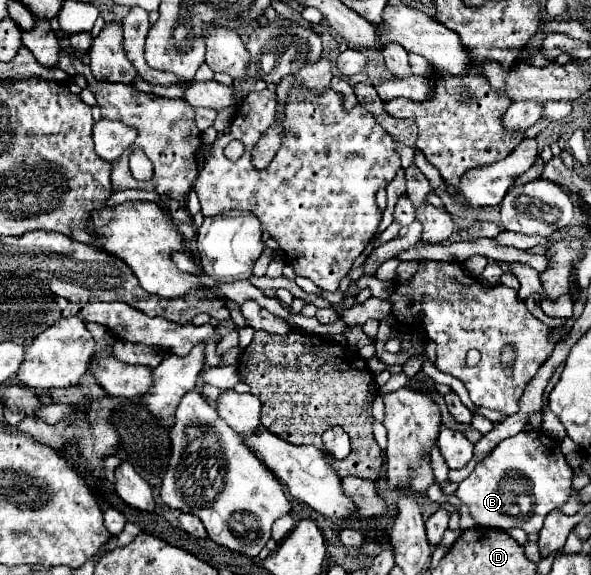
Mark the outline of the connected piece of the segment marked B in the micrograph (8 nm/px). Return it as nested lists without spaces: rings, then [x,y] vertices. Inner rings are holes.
[[[521,431],[499,443],[473,473],[459,483],[457,497],[471,509],[481,527],[509,531],[513,527],[525,533],[539,533],[545,517],[561,509],[571,495],[573,471],[567,465],[559,441],[543,431]]]

